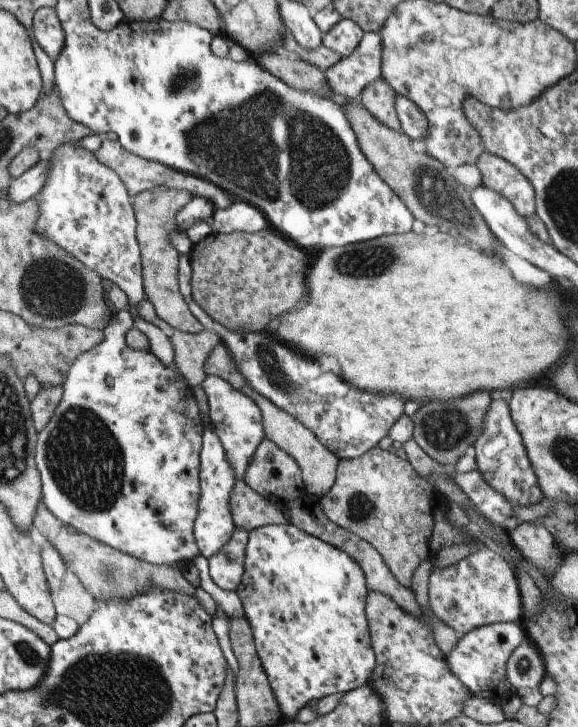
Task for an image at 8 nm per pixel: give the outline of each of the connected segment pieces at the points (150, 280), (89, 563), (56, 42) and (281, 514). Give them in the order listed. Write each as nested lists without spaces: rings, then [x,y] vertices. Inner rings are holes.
[[[155,186],[133,196],[132,212],[135,220],[135,240],[137,242],[141,264],[141,288],[144,299],[153,306],[157,317],[169,327],[181,333],[199,333],[203,326],[191,315],[185,300],[179,294],[177,286],[177,258],[179,252],[169,244],[169,230],[176,230],[175,214],[186,206],[192,196],[185,190]]]
[[[41,497],[35,508],[32,526],[41,533],[45,540],[57,550],[62,563],[73,572],[81,584],[85,586],[87,592],[91,592],[91,599],[95,600],[127,600],[135,594],[139,594],[143,588],[157,586],[159,590],[173,590],[173,592],[183,592],[183,594],[192,594],[193,589],[182,576],[182,572],[169,568],[169,565],[153,565],[137,558],[127,556],[119,550],[113,550],[93,538],[89,539],[85,534],[71,534],[67,532],[65,526],[49,514],[49,510],[43,506]]]
[[[41,7],[33,14],[31,34],[40,50],[45,56],[49,56],[51,64],[55,64],[55,58],[64,46],[65,34],[61,30],[54,8]]]
[[[242,479],[236,480],[229,496],[229,514],[233,528],[251,531],[269,524],[288,524],[290,514],[284,504],[273,504],[255,494]]]

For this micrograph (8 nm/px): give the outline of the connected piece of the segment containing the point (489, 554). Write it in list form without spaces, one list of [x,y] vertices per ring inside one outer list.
[[[491,544],[443,570],[432,570],[427,597],[429,612],[458,635],[484,625],[517,623],[523,612],[517,578],[509,566],[509,559]]]

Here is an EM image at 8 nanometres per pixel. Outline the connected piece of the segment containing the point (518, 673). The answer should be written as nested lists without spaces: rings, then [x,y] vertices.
[[[524,635],[506,662],[506,676],[515,691],[519,688],[537,688],[545,675],[543,658],[535,644]]]

